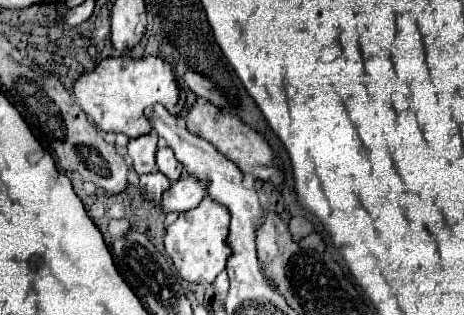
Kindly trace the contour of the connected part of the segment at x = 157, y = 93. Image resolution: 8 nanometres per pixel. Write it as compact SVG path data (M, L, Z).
M108 57L94 71L80 75L80 79L74 83L74 97L86 115L98 125L98 129L106 133L124 133L130 139L150 133L152 125L144 117L144 109L148 105L160 103L176 117L186 105L186 91L176 83L172 67L158 57Z

